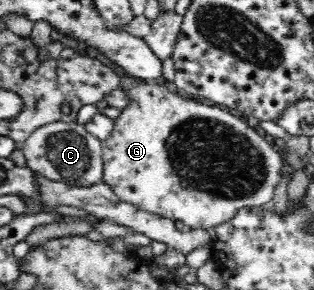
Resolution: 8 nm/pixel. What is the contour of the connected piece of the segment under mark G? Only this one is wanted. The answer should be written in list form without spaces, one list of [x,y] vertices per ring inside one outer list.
[[[116,67],[113,70],[122,77],[124,82],[123,89],[127,93],[134,95],[132,105],[125,107],[122,114],[116,120],[114,133],[102,142],[103,161],[102,177],[103,183],[122,200],[134,204],[137,208],[144,209],[150,213],[155,213],[172,221],[182,221],[187,229],[212,231],[220,224],[232,219],[236,215],[236,210],[240,207],[258,206],[264,207],[272,204],[274,190],[281,178],[281,168],[286,166],[278,151],[277,143],[266,137],[259,129],[249,127],[239,116],[231,115],[227,109],[220,109],[216,105],[188,98],[167,85],[150,86],[146,82],[138,82],[135,78],[125,75],[123,71]]]

